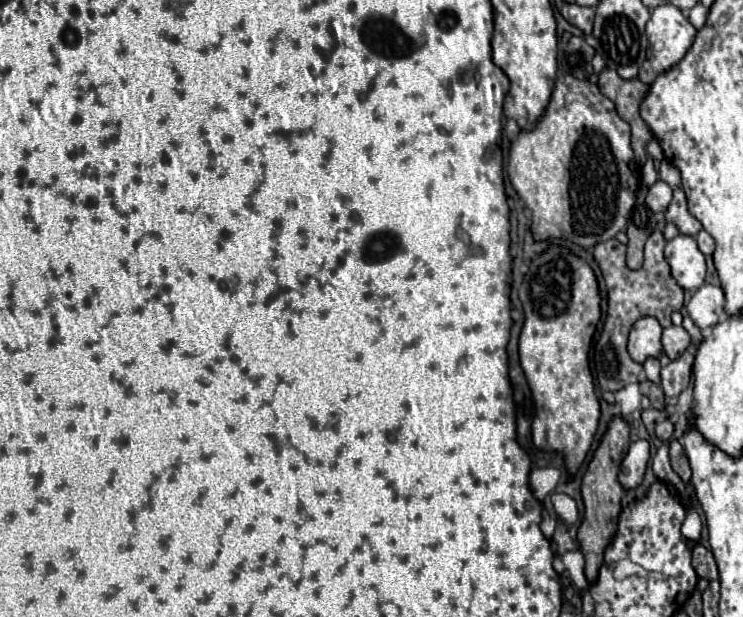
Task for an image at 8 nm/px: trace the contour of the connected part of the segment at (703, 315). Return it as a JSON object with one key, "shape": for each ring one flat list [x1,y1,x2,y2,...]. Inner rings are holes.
{"shape":[[704,283,686,305,686,311,690,319,700,327,710,327,720,321,720,315,724,311,724,291,716,285]]}

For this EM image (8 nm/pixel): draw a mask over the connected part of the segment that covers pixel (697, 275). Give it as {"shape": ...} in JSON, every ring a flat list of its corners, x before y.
{"shape":[[674,237,666,243,664,257,670,265,672,277,686,291,696,291,704,283,706,261,694,237]]}

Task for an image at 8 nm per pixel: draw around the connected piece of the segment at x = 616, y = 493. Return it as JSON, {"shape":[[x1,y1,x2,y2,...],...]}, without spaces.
{"shape":[[614,417,600,439,600,447,594,451,592,461,582,479,582,499,584,499,584,521,578,529,578,543,580,551,586,561,586,579,592,583,598,577,598,569,604,561,604,549,610,539,616,535,616,521,620,515,620,499,622,499,622,485,618,483,618,467,624,459,624,453,630,445,630,427,622,417]]}

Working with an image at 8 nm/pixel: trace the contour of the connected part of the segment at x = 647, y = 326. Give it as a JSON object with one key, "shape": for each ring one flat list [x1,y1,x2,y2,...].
{"shape":[[640,317,628,335,628,353,634,361,644,363,648,357,660,357,662,327,654,317]]}

